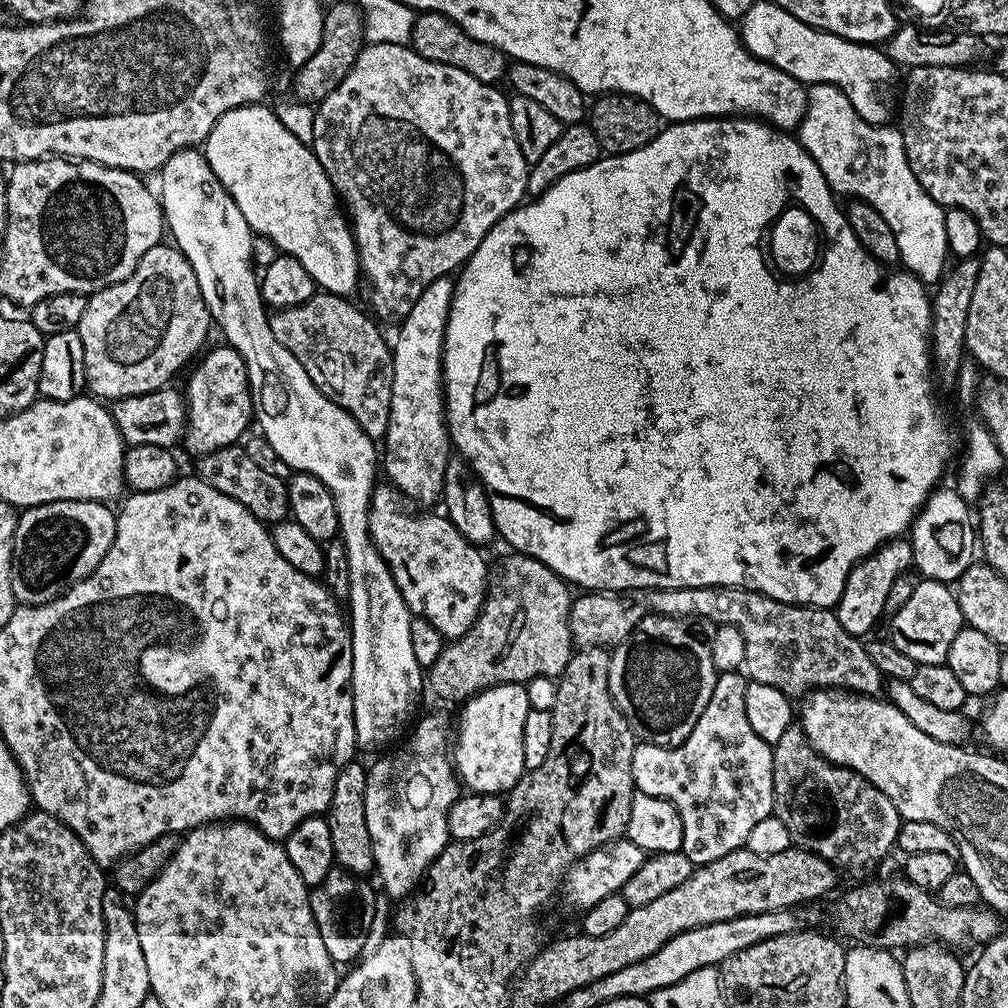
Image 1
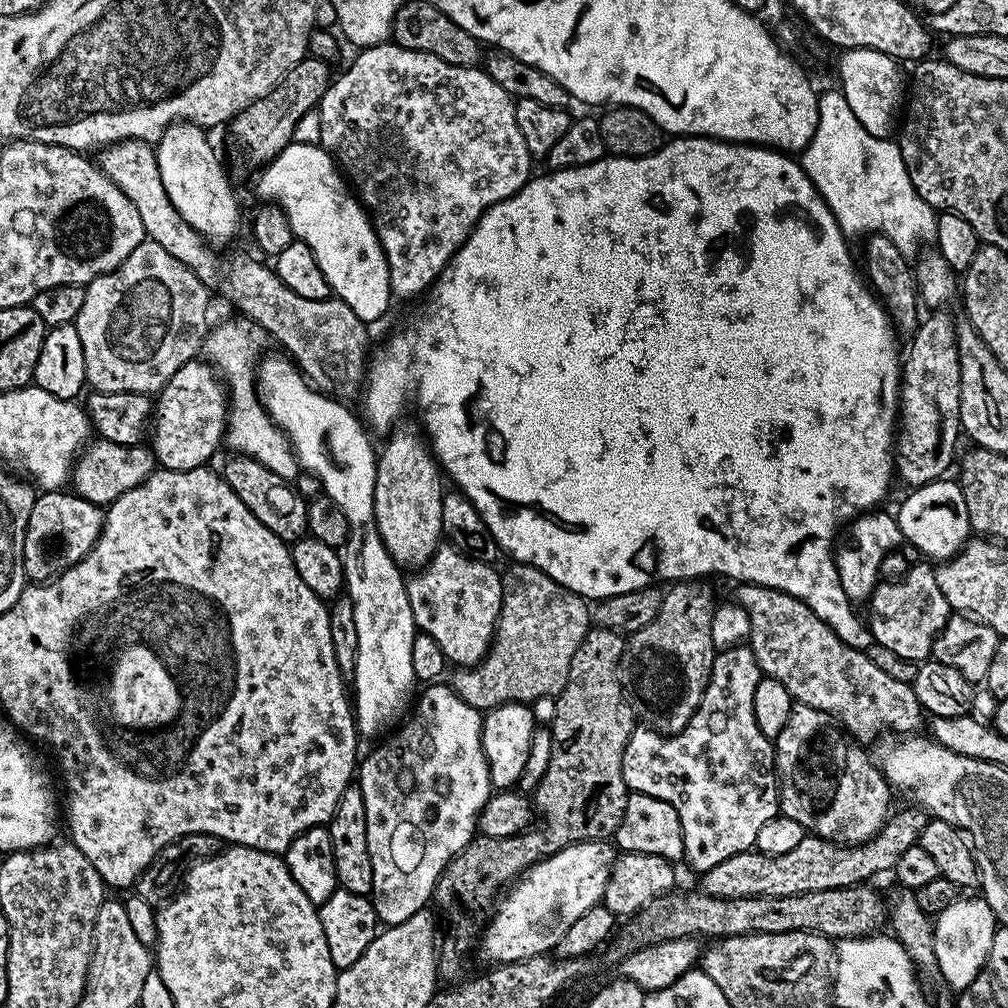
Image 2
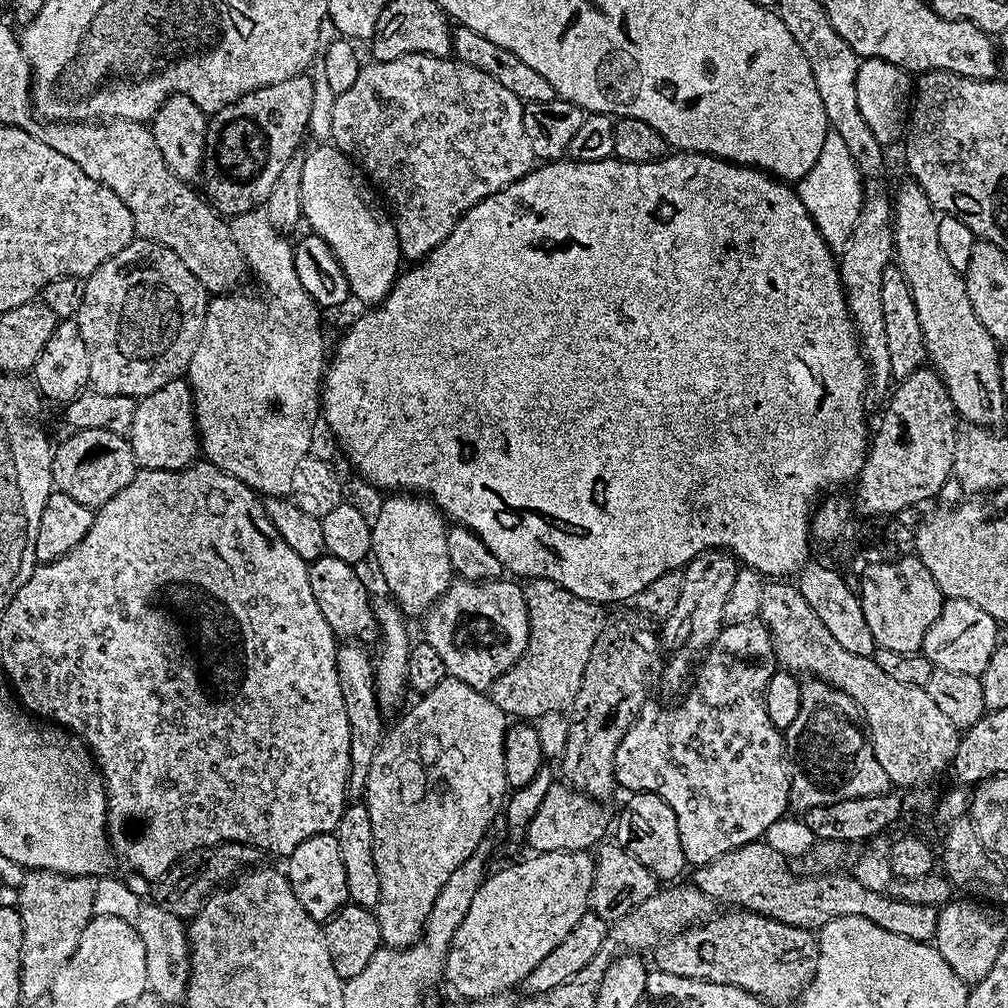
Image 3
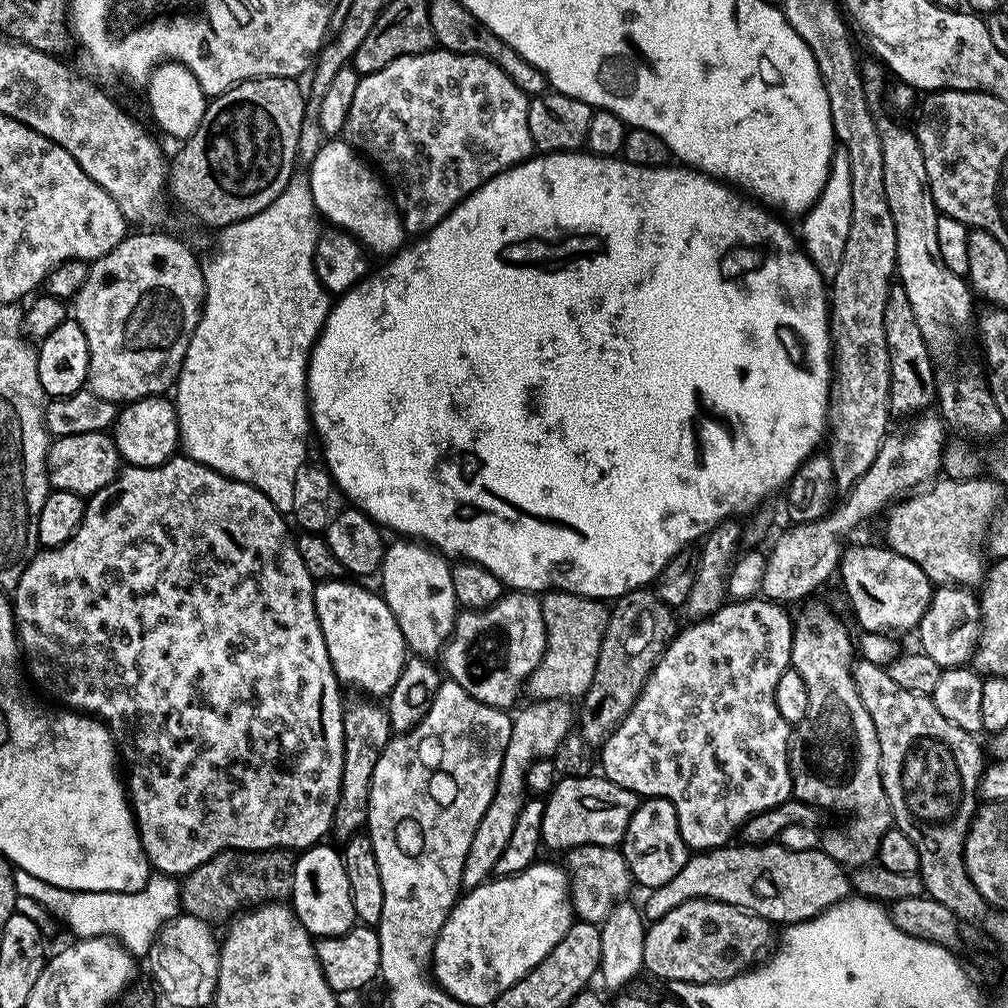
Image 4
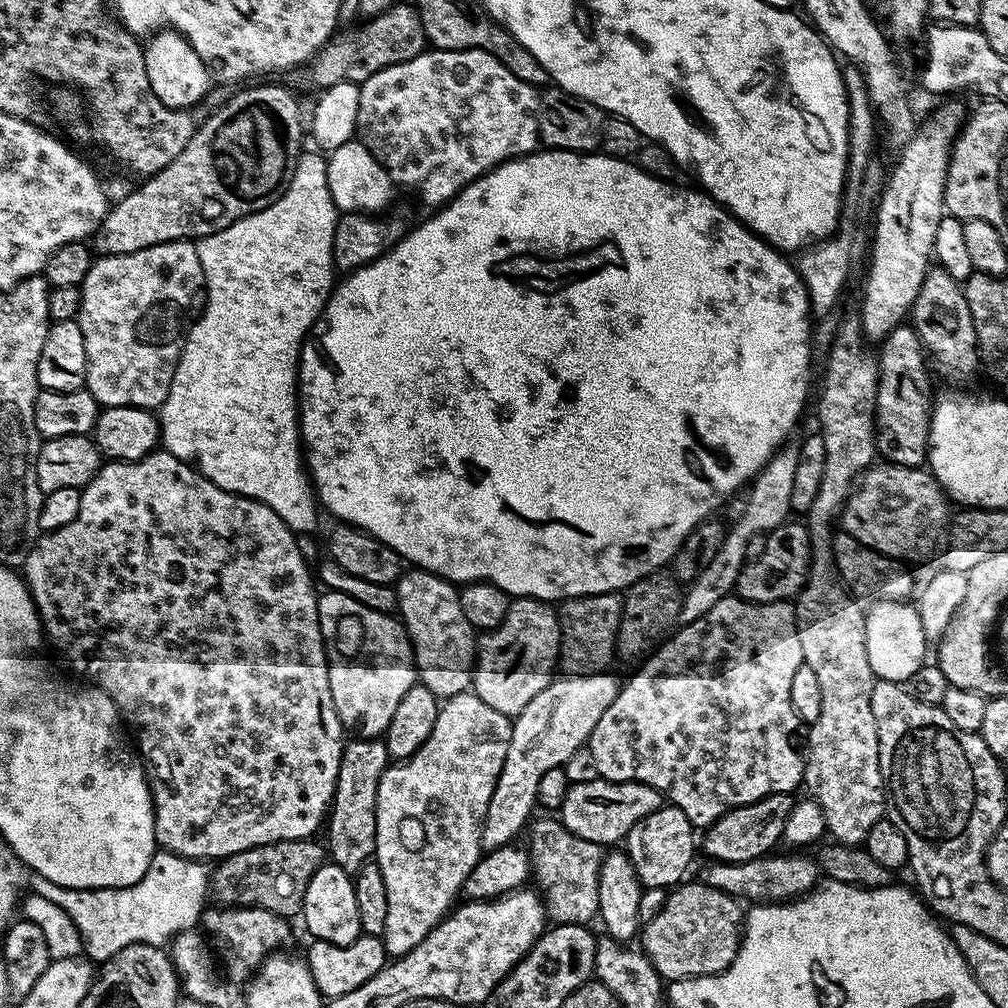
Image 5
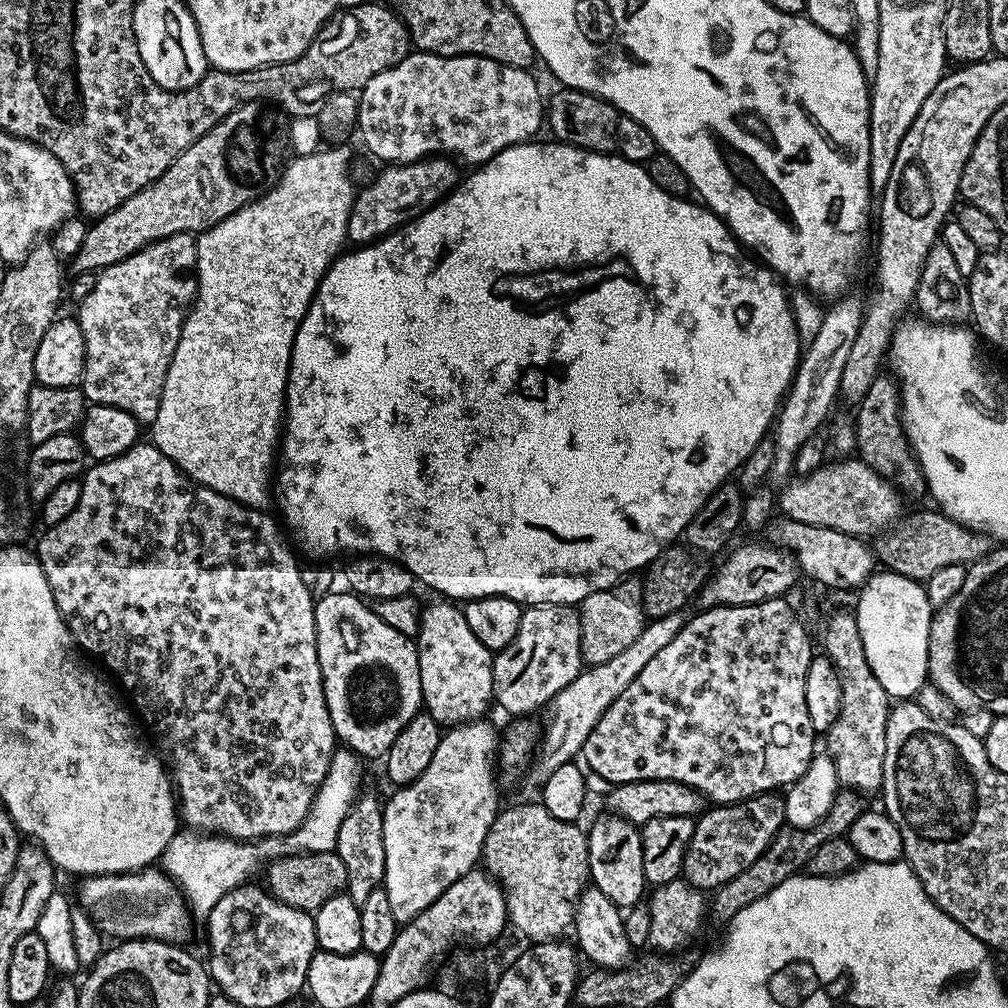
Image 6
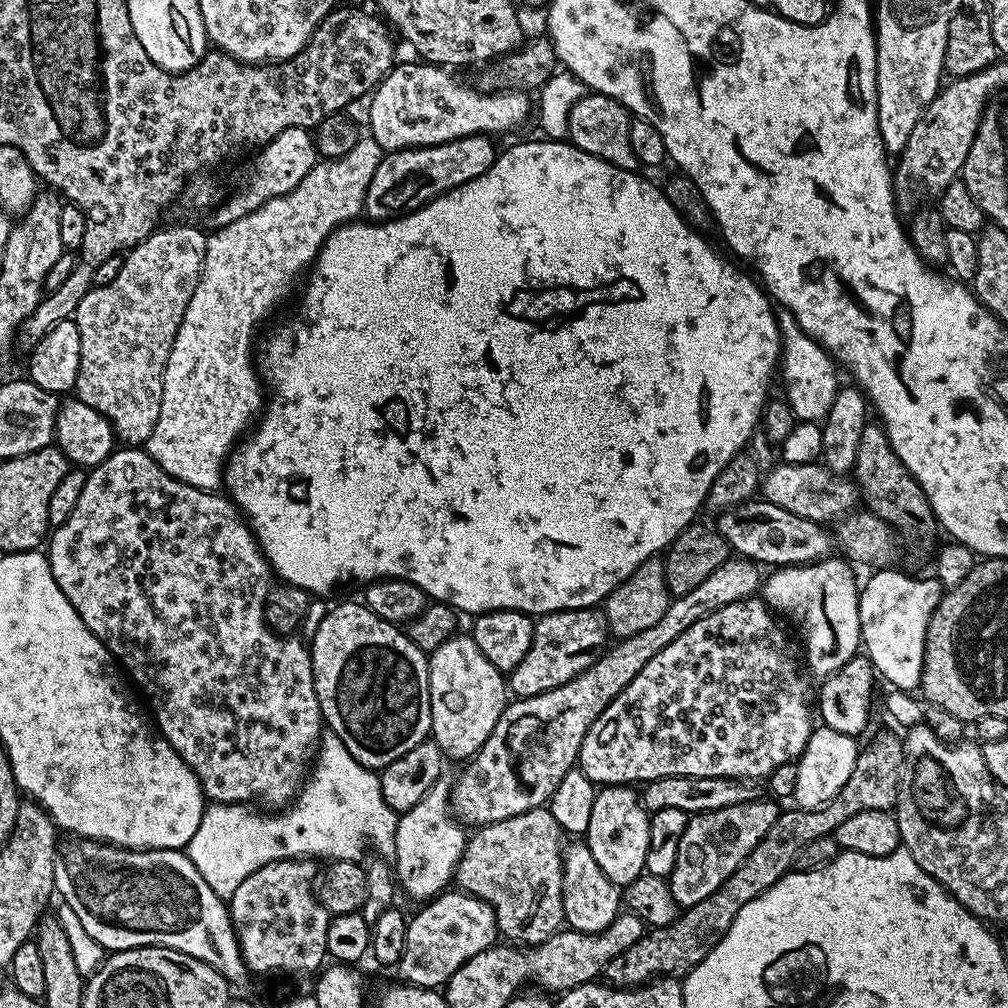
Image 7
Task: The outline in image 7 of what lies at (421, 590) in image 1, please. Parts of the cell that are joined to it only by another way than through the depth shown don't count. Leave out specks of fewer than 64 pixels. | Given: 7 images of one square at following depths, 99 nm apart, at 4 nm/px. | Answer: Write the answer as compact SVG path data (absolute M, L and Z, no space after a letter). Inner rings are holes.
M599 607L568 608L565 612L547 612L535 621L530 648L526 650L522 662L518 662L518 666L507 677L506 683L511 695L516 698L533 696L570 682L594 663L598 653L609 640L608 619L604 617Z

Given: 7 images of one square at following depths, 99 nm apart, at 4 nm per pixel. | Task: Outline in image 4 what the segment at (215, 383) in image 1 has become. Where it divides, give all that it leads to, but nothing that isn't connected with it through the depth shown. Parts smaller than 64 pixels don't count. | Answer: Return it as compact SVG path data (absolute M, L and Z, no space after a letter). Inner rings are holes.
M167 395L144 396L125 403L117 411L116 423L110 429L112 441L118 446L120 459L134 468L162 466L177 455L180 448L180 431L175 403Z

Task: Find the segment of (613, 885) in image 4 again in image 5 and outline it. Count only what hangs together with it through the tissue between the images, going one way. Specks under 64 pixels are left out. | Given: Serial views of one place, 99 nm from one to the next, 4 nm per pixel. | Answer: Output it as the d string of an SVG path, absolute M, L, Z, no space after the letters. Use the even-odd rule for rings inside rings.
M539 818L533 819L530 824L530 832L532 828L532 844L530 843L530 859L532 862L531 875L534 877L535 887L542 893L542 899L544 907L546 909L546 916L549 921L555 922L556 924L582 924L585 926L591 925L593 921L597 919L600 911L600 903L598 902L598 882L600 881L600 862L602 859L602 848L601 845L590 842L589 840L583 840L578 838L570 830L566 830L563 824L560 823L559 819L552 818L552 820L539 820Z

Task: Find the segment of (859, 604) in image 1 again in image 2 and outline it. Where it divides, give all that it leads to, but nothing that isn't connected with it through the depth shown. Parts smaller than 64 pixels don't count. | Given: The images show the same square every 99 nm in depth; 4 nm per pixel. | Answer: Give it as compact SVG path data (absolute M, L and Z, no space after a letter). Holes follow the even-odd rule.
M869 510L860 513L839 533L838 543L834 548L838 582L842 586L842 590L846 590L846 598L853 602L859 602L859 600L871 601L873 590L882 580L880 567L883 566L884 559L899 544L905 543L895 515L891 511L889 513L880 511Z

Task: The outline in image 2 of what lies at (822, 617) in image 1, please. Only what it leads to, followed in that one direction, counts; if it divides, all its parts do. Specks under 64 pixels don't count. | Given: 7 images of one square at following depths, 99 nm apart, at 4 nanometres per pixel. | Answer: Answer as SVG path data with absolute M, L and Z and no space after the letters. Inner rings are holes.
M740 584L737 589L734 600L749 615L748 640L761 673L782 682L795 703L828 713L860 742L874 739L887 728L900 732L896 734L921 731L922 709L912 685L878 670L867 651L842 642L810 606L782 590L766 586Z

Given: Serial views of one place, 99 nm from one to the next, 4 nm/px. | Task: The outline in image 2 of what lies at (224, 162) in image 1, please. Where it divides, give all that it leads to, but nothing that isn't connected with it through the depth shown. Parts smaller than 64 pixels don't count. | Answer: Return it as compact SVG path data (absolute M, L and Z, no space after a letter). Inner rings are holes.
M292 141L259 172L261 174L256 188L262 196L260 198L263 201L278 204L284 209L293 237L310 246L318 262L318 270L322 270L326 282L332 288L332 296L346 302L346 306L350 306L350 310L358 314L362 323L369 326L375 325L375 320L382 319L387 314L388 307L394 304L386 254L382 250L380 240L376 237L376 227L372 224L371 215L354 195L349 181L342 175L341 169L332 159L331 154L319 144L306 145Z

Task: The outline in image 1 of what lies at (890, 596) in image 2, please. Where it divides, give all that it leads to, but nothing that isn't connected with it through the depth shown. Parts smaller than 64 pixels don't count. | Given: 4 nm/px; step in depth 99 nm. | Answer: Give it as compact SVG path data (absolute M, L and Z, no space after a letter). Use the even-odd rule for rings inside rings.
M921 579L921 584L916 584L912 588L912 593L900 604L900 609L892 616L892 633L890 639L902 654L907 654L914 658L917 666L921 664L942 664L947 661L950 654L950 642L958 638L960 629L965 627L964 615L956 601L956 593L947 583L936 580Z

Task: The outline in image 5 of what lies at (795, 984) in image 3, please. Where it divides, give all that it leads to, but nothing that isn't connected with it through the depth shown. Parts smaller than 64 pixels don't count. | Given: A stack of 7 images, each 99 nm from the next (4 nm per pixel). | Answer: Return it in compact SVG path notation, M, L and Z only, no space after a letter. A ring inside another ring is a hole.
M681 882L675 885L675 887L673 887L671 891L665 895L664 905L658 910L658 914L654 914L654 918L650 921L650 923L643 925L642 928L642 940L644 936L642 951L654 966L654 970L657 974L668 982L674 980L689 980L695 976L713 976L714 974L718 974L722 970L726 970L730 966L730 962L734 962L734 958L740 949L740 942L742 939L742 908L740 912L739 906L736 905L739 904L737 897L727 896L722 890L714 890L710 887L710 885L703 882L697 882L697 884L688 883L689 882Z

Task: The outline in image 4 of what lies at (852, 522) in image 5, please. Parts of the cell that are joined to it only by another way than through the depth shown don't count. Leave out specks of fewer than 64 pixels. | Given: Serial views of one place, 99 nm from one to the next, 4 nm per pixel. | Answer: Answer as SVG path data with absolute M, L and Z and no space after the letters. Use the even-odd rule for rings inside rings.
M995 478L943 479L913 491L887 509L883 517L884 536L888 539L885 541L902 558L910 558L922 566L922 574L929 576L933 585L976 586L986 575L986 556L982 549L1005 489Z

